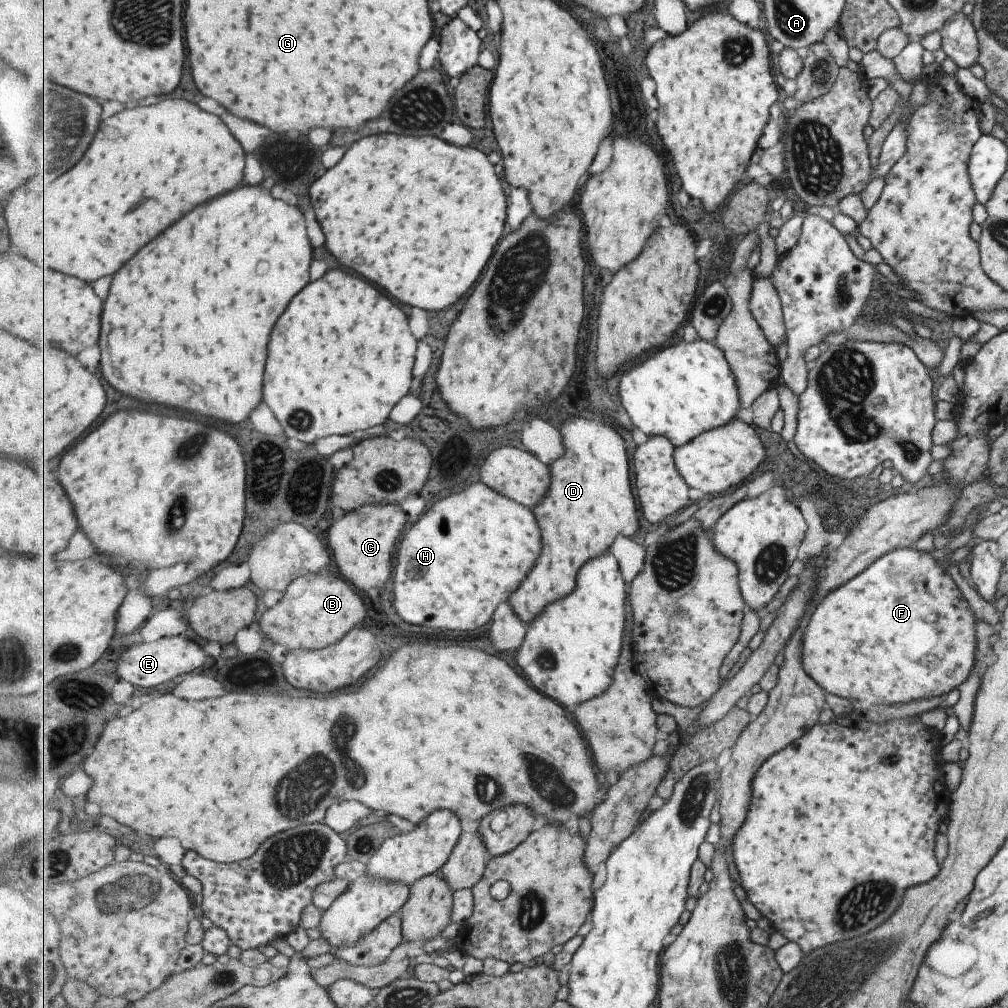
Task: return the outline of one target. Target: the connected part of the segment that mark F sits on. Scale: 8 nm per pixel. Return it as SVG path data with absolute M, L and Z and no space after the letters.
M897 547L889 552L883 553L879 558L870 562L856 577L844 582L837 589L830 591L811 610L809 618L802 630L802 667L805 672L818 683L825 692L835 694L847 700L859 700L869 704L901 704L901 702L913 702L923 698L935 698L951 692L957 688L966 678L975 662L975 635L973 625L973 612L969 609L967 602L961 596L957 586L951 581L947 574L933 557L932 552L922 552L913 547Z

